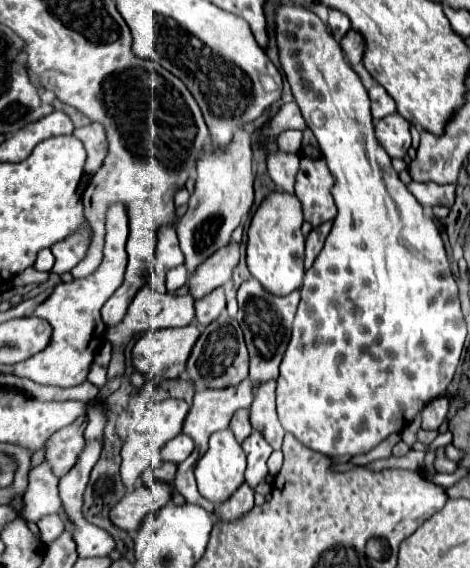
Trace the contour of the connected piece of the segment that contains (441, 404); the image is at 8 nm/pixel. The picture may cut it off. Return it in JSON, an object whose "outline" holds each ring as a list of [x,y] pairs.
{"outline":[[[434,399],[424,411],[422,411],[422,429],[438,429],[448,417],[448,399]]]}

